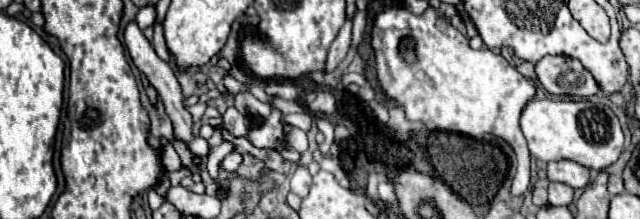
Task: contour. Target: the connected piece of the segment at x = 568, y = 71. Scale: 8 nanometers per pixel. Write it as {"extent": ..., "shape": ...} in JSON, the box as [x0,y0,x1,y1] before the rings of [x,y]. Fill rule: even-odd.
{"extent":[536,56,600,98],"shape":[[[546,56],[536,64],[536,74],[550,94],[570,94],[590,98],[600,92],[594,76],[576,60],[566,56]]]}

